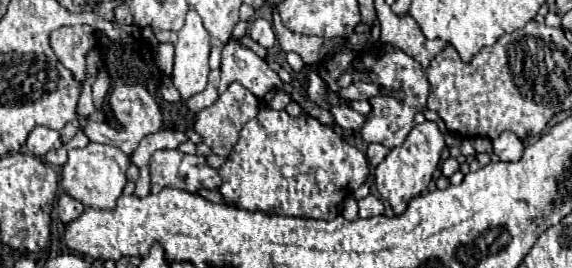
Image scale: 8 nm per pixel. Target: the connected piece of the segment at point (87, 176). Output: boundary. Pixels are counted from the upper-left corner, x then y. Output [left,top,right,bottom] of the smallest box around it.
[62,143,128,209]

